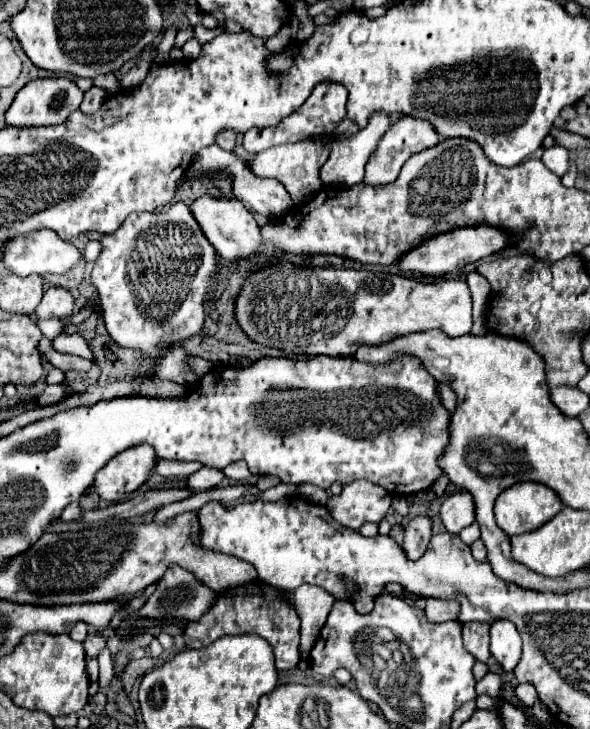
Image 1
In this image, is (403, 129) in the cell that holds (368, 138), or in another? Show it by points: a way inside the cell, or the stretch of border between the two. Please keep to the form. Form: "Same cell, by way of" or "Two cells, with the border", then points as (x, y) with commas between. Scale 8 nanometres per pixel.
Two cells, with the border (363, 181), (366, 164), (374, 153), (383, 133), (391, 125)

